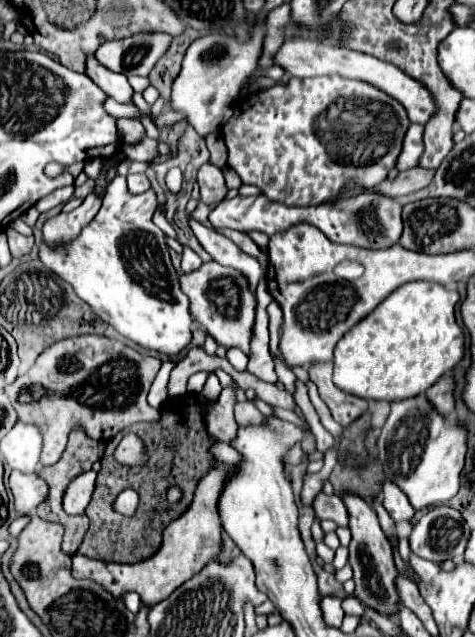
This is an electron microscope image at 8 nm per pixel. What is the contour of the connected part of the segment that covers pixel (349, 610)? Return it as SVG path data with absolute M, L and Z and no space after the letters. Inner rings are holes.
M353 596L347 597L342 602L342 608L346 615L362 616L364 615L364 607L359 600Z

